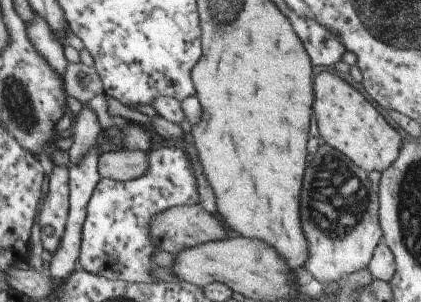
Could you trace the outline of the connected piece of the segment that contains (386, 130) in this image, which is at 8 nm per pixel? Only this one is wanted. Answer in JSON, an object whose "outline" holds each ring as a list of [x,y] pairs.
{"outline":[[[324,71],[315,77],[313,83],[315,119],[319,125],[319,133],[331,147],[339,149],[354,164],[369,171],[380,171],[390,168],[397,159],[401,135],[391,126],[383,113],[379,113],[373,105],[347,81],[337,73]]]}

